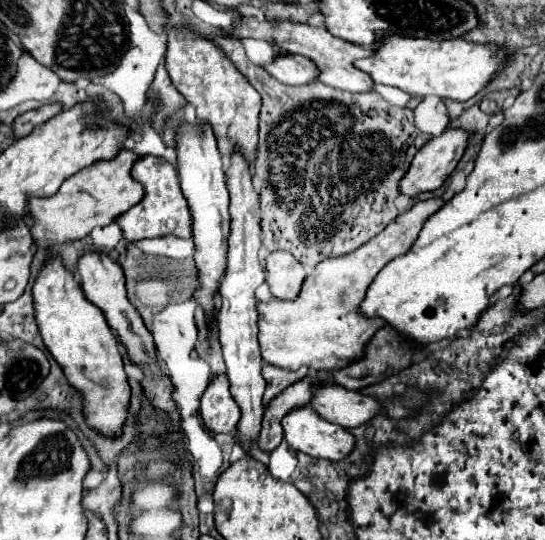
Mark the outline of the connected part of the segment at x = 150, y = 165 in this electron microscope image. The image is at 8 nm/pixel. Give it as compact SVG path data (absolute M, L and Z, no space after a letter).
M143 156L133 166L133 178L145 186L145 198L137 206L133 206L129 212L117 218L117 224L121 226L125 238L129 242L137 242L143 238L159 238L159 236L169 236L169 234L179 236L179 238L191 238L193 220L191 220L187 200L181 194L175 166L159 156Z

